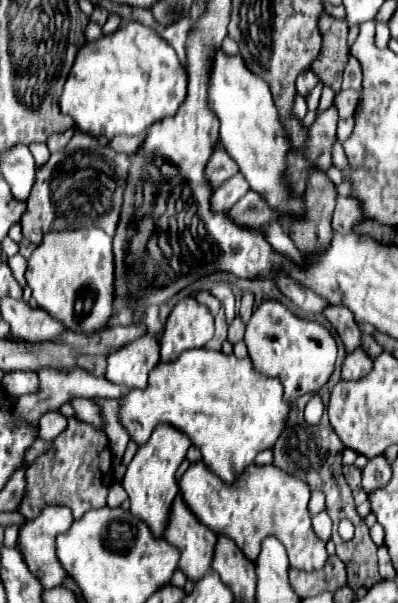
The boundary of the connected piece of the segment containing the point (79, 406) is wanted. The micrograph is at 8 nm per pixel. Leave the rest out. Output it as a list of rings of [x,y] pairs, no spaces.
[[[78,399],[78,401],[72,401],[72,407],[76,409],[76,415],[80,421],[92,425],[98,431],[104,431],[104,417],[100,413],[100,407],[94,401]]]

